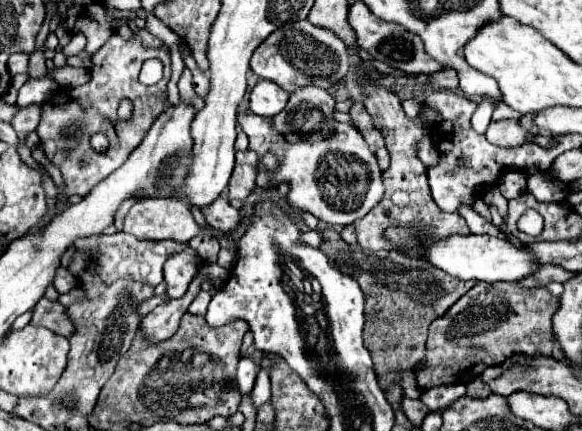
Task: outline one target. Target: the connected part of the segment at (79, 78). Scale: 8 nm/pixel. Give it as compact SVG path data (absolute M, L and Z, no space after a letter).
M69 64L65 66L53 66L51 70L53 80L63 88L75 88L79 84L85 84L89 80L89 70L85 68L73 68Z

